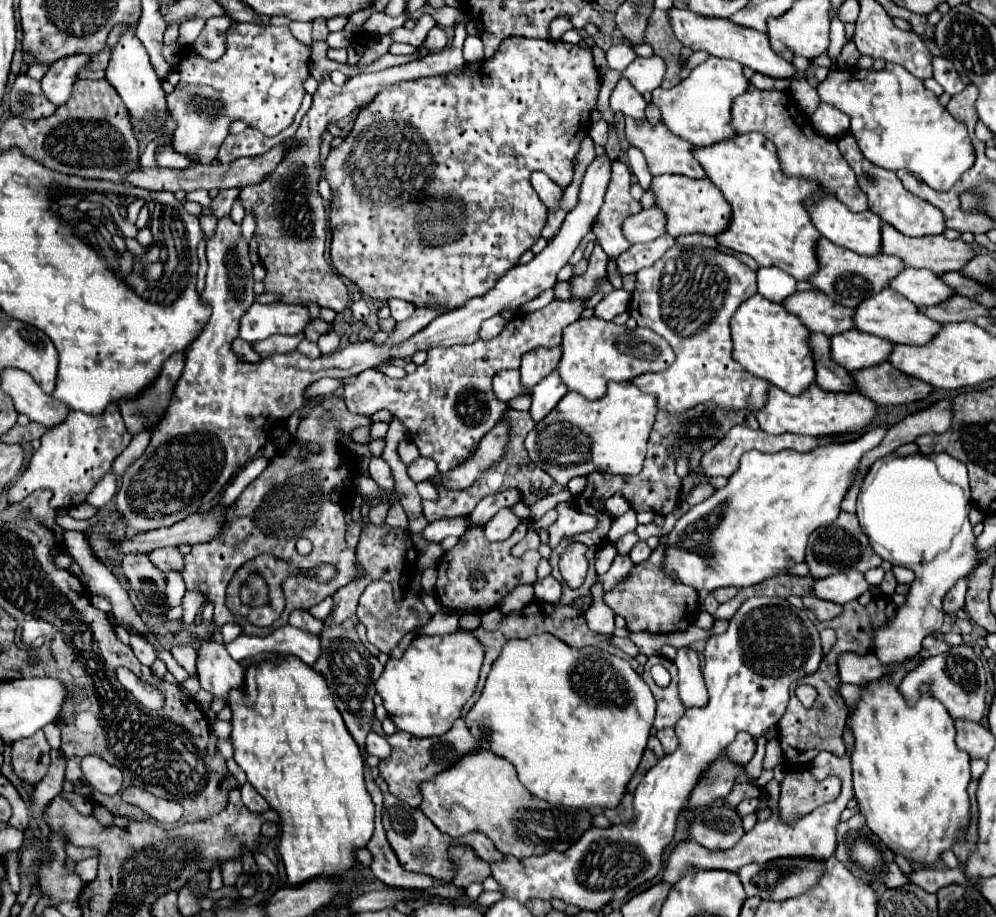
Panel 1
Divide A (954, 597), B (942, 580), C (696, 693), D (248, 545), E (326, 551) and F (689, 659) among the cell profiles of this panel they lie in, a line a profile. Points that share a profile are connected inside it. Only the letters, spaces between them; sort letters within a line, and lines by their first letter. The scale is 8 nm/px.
A
B
C F
D E

